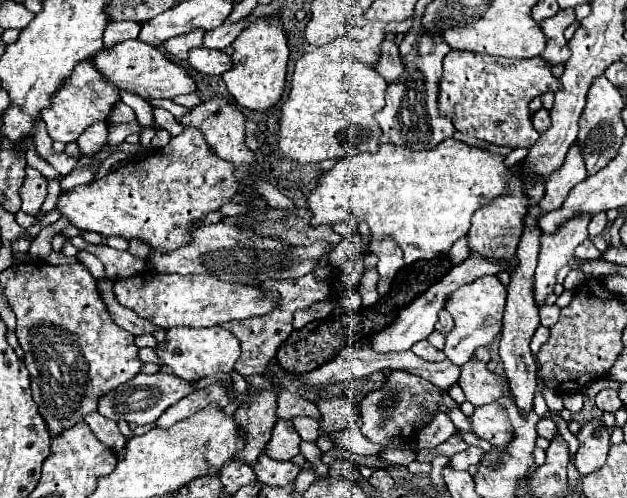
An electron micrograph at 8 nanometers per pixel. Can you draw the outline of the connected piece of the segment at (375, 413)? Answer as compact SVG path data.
M405 371L389 373L385 385L377 391L371 391L361 401L361 417L363 417L361 433L365 437L369 437L373 443L381 443L381 445L385 445L393 437L399 437L399 439L405 439L405 441L413 439L417 435L417 431L425 425L421 421L419 407L425 405L427 411L429 411L429 419L431 419L437 403L441 405L441 411L445 411L445 405L441 401L441 391L435 385L423 381L421 377L405 373Z

